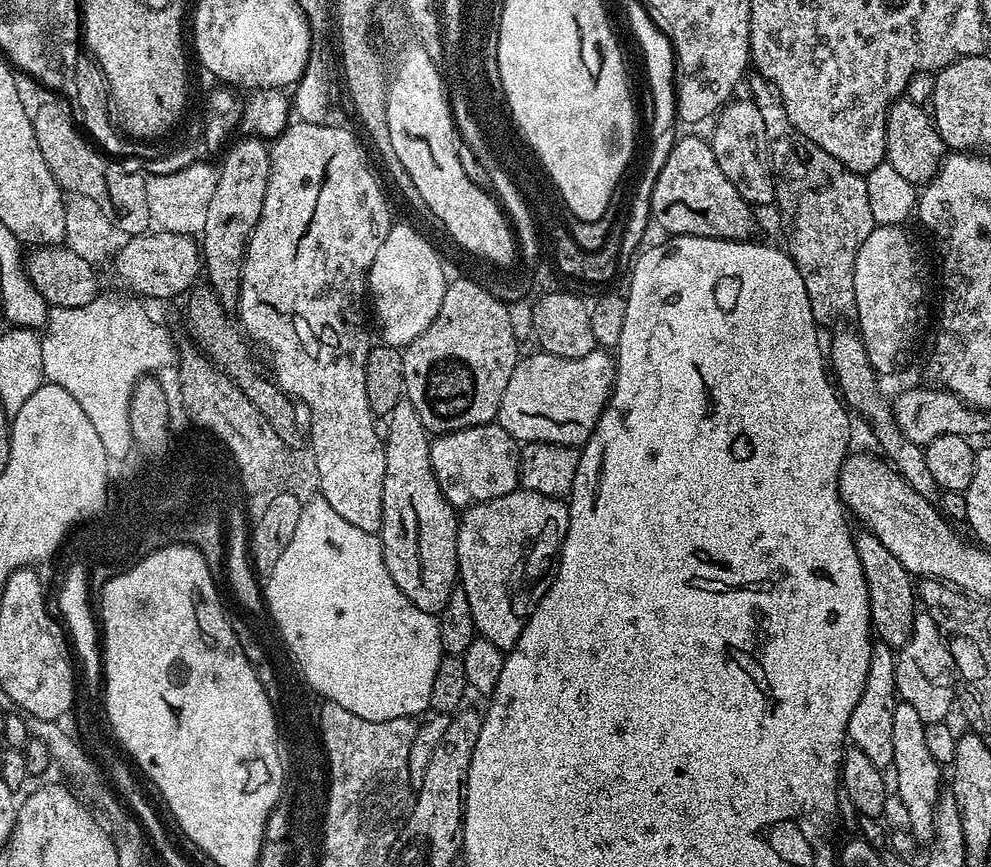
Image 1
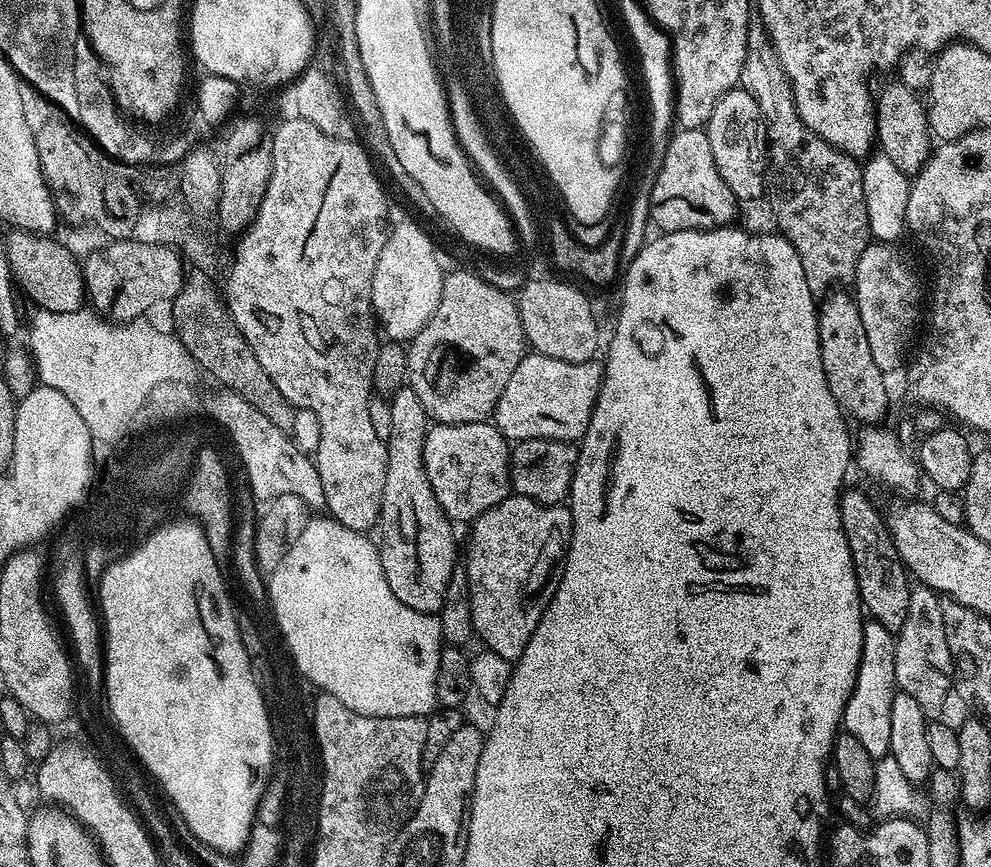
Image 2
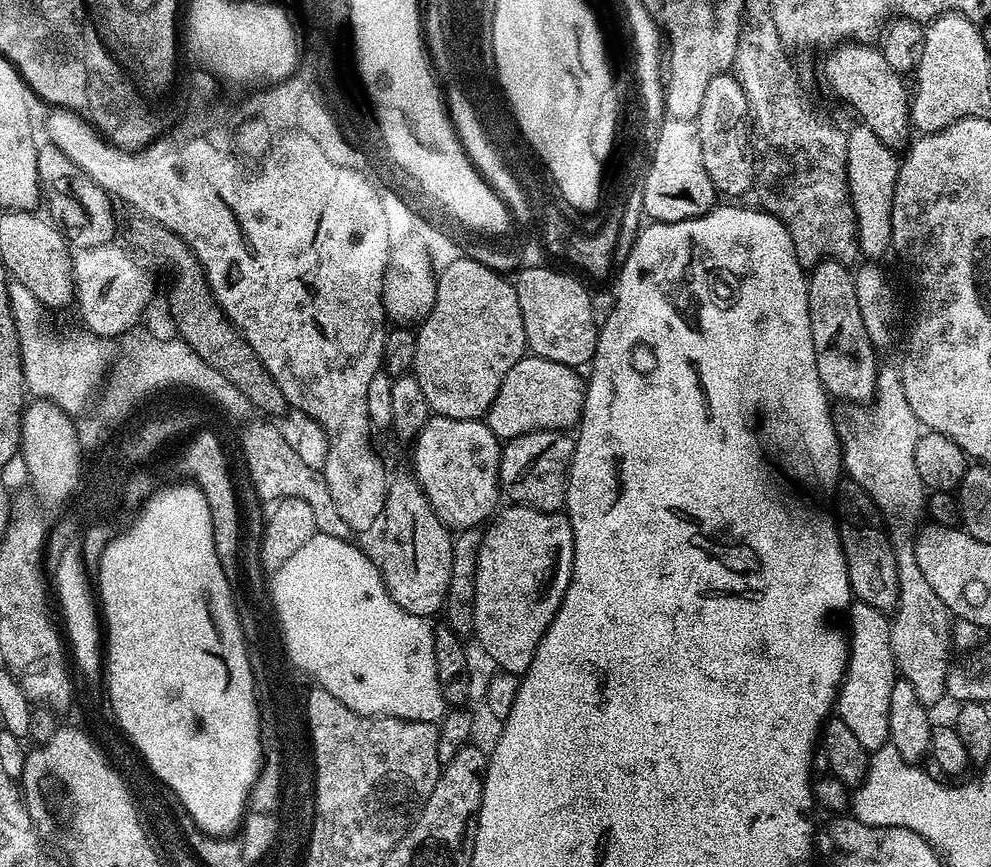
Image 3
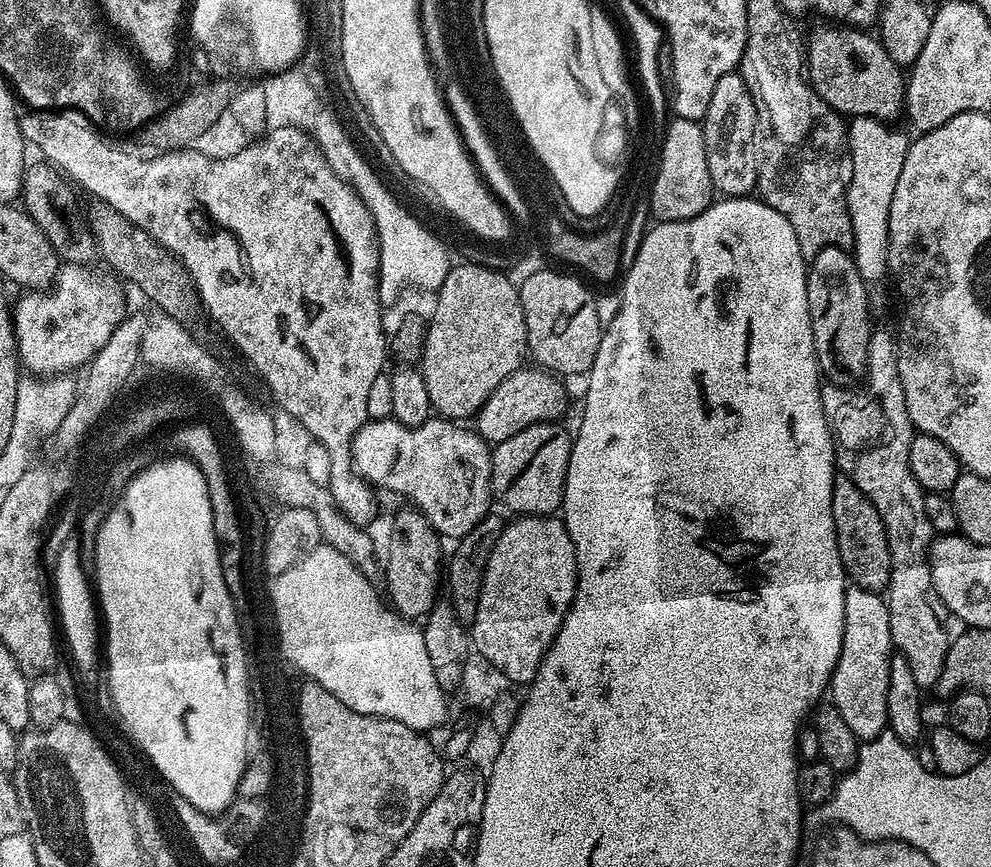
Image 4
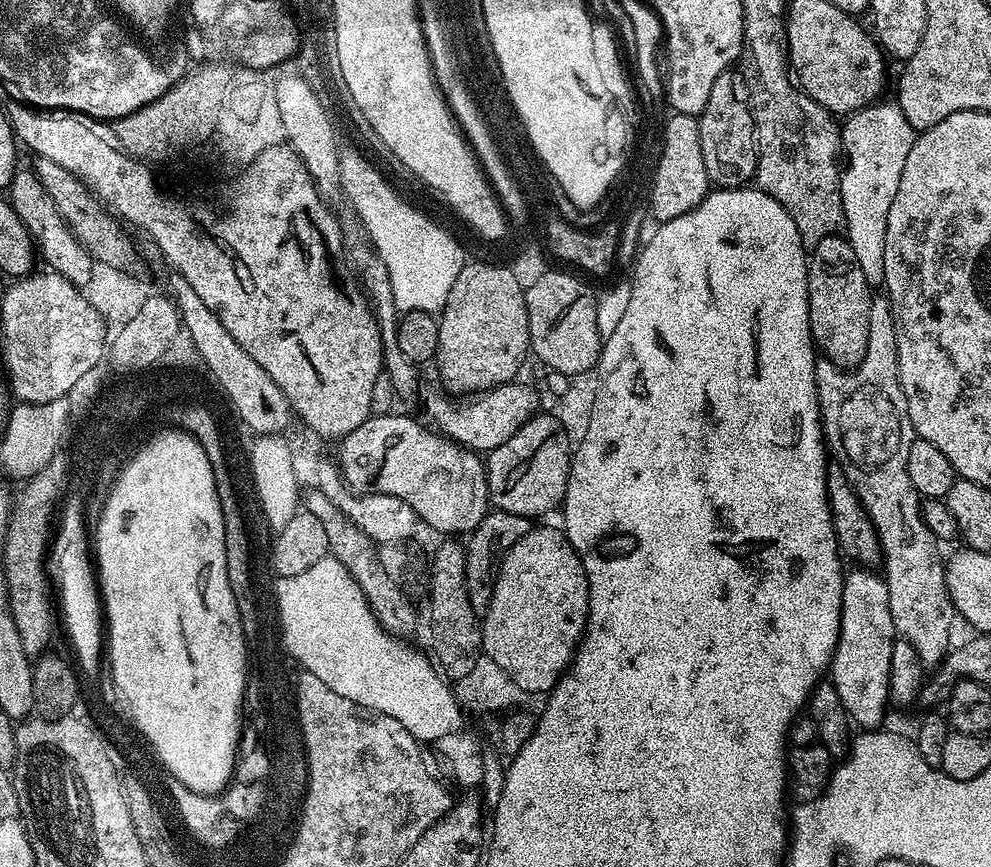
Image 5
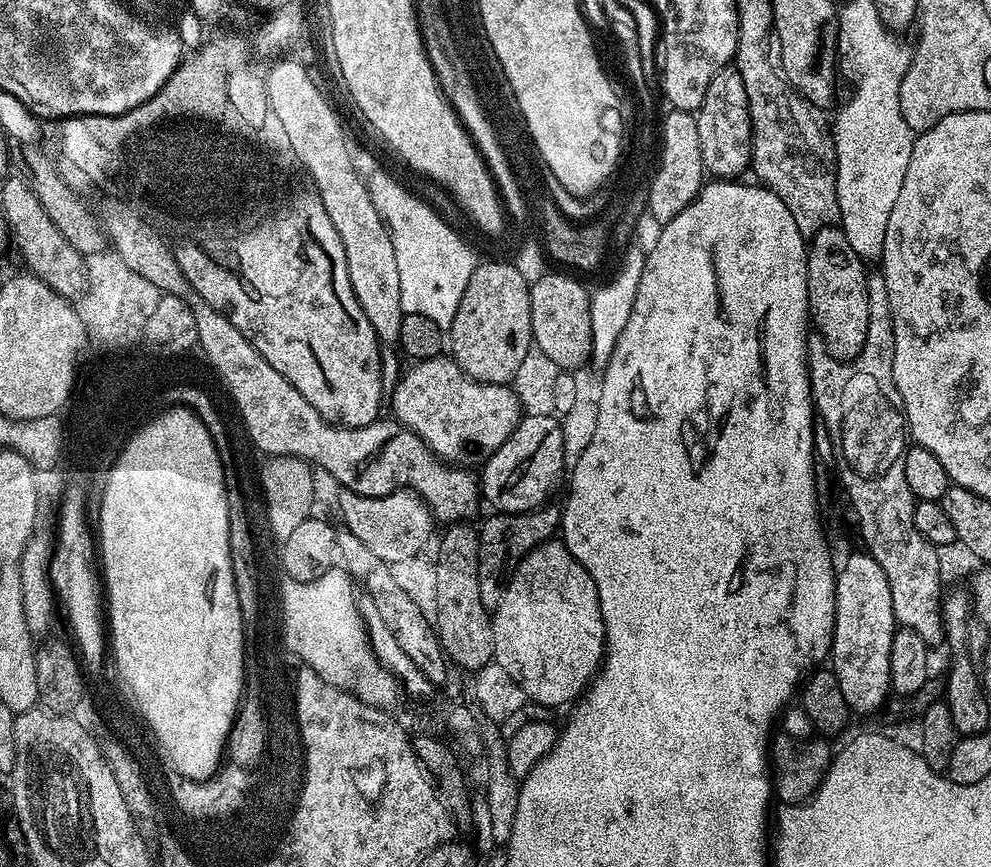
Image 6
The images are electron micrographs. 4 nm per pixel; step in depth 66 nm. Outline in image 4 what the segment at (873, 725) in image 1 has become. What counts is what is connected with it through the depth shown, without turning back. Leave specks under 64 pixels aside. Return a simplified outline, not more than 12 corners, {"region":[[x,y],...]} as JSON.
{"region":[[846,591],[830,697],[861,742],[888,728],[887,599]]}

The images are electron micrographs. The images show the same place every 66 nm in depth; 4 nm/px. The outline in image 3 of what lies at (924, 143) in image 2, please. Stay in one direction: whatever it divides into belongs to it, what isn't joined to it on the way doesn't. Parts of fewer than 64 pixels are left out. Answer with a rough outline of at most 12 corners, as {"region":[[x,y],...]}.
{"region":[[872,44],[829,51],[824,80],[893,150],[914,136],[905,77]]}

